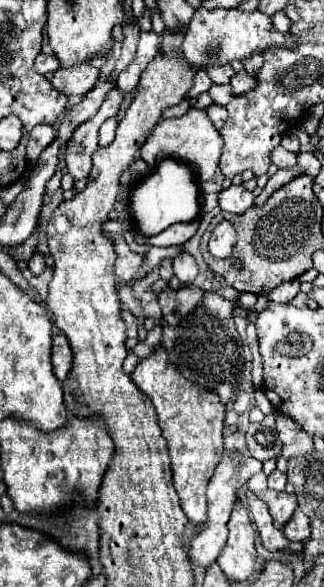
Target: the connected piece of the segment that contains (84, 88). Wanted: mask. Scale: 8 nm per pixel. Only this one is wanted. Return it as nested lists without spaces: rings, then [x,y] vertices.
[[[79,65],[79,67],[69,67],[69,69],[59,69],[55,71],[51,85],[63,93],[63,95],[87,95],[91,87],[97,85],[101,77],[101,71],[93,65]]]

